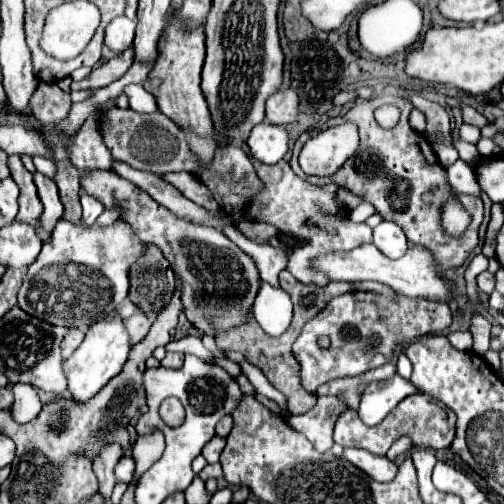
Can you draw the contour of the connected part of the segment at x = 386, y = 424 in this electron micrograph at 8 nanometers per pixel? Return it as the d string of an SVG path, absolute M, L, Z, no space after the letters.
M419 391L407 397L407 401L401 401L379 425L375 427L365 427L365 423L357 417L355 411L345 411L337 425L335 425L335 443L343 447L359 447L365 451L371 451L373 455L385 455L393 441L399 437L409 437L413 447L425 447L425 449L447 449L455 437L455 413L447 409L437 399L431 395Z

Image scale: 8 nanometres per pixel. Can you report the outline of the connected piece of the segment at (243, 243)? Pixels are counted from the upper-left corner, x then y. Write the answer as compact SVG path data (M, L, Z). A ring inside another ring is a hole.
M235 225L227 227L223 233L237 247L241 247L245 253L253 255L263 281L267 281L271 287L279 287L277 275L279 275L279 271L283 271L287 267L287 259L289 259L285 249L277 249L277 247L271 247L271 245L257 245L257 243L249 241L245 235L241 235L241 231Z

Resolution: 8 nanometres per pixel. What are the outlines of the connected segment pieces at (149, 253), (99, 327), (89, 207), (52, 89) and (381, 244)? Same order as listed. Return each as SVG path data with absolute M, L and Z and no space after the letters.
M147 245L143 257L131 267L129 299L135 305L151 305L147 311L159 313L169 305L175 291L175 273L155 245Z
M101 319L89 327L79 349L63 363L63 371L67 371L67 389L75 403L87 403L109 379L113 379L125 365L129 355L129 335L121 319Z
M81 193L81 205L83 205L83 223L85 225L93 225L95 219L103 213L103 203L97 201L95 197L87 195L87 193Z
M39 83L33 99L31 99L31 111L39 121L55 123L63 121L71 109L71 99L65 91L61 91L55 83Z
M383 221L381 225L377 225L373 229L373 243L377 245L377 249L381 253L385 253L387 257L393 257L393 259L409 249L405 233L401 231L399 225L395 225L391 221Z

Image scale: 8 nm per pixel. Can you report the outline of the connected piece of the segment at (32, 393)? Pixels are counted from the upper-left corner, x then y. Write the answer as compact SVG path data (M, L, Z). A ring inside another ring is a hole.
M13 385L13 405L11 405L11 413L13 419L19 423L27 423L31 419L35 419L35 415L39 415L41 411L41 399L39 393L35 391L35 387L29 385Z

